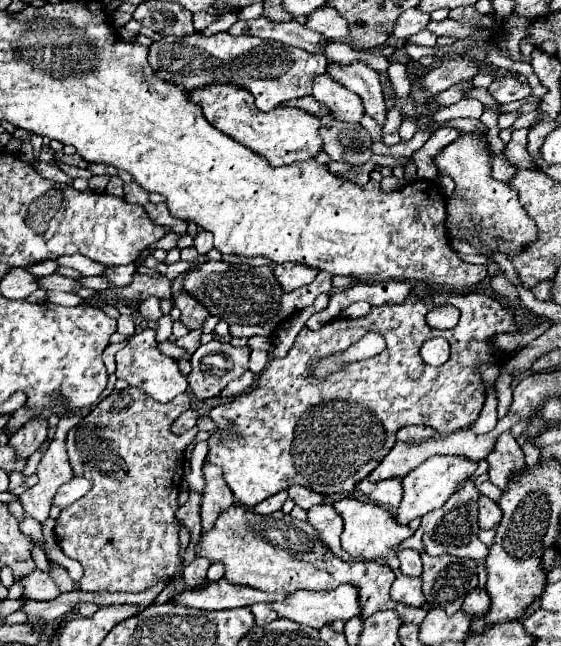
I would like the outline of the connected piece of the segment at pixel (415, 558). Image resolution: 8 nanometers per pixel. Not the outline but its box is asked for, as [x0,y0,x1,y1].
[397,550,421,576]

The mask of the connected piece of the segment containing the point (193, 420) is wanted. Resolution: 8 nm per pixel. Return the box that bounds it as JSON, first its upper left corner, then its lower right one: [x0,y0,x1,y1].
[171,410,199,434]

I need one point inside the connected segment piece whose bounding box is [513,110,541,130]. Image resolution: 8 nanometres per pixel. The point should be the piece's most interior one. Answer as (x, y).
(527, 120)

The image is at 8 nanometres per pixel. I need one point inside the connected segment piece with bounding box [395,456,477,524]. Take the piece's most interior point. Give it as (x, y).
(430, 485)

